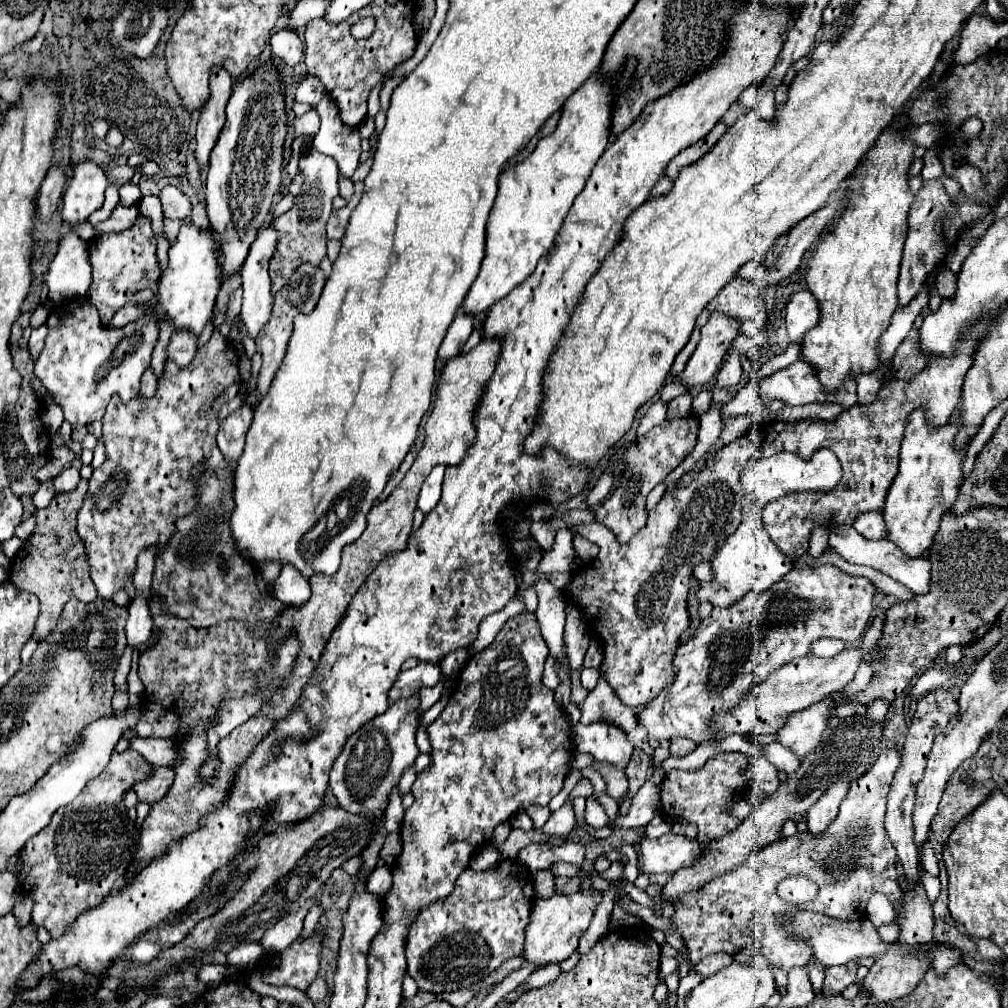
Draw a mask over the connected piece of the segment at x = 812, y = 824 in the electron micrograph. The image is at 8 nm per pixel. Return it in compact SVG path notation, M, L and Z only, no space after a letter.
M837 782L825 790L825 794L807 810L809 834L821 836L829 828L831 820L835 820L835 816L839 812L841 800L845 798L847 792L849 792L849 782Z

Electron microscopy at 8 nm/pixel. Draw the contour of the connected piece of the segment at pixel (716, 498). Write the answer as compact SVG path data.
M759 432L745 434L739 440L723 446L717 452L715 464L703 470L691 486L673 490L661 498L661 502L649 512L647 524L627 544L619 544L617 538L599 522L569 526L573 534L579 534L599 546L599 556L595 558L595 564L575 574L567 596L571 596L579 604L587 624L593 624L593 630L597 630L597 634L601 636L605 650L605 678L623 704L633 708L643 706L653 700L667 684L671 684L671 658L675 648L679 646L681 634L689 626L687 592L693 566L699 562L707 562L709 556L717 552L719 544L723 544L725 538L735 532L735 528L743 520L741 510L745 504L745 492L741 488L741 470L757 452L765 448L765 436L761 438Z

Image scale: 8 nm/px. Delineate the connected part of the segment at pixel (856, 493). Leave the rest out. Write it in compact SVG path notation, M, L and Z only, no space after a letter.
M989 316L987 320L981 320L977 326L973 326L971 330L967 330L963 334L963 340L957 344L957 352L953 358L933 358L927 362L925 370L915 374L911 378L911 382L899 382L895 378L887 378L877 394L877 400L869 406L851 406L845 412L841 412L837 416L837 420L833 422L825 422L825 420L815 420L815 418L807 418L807 420L799 420L799 422L789 422L789 424L781 424L779 422L779 434L775 436L775 446L779 446L779 450L791 452L799 456L811 456L815 450L819 448L831 448L843 468L843 480L829 492L791 492L791 496L783 496L779 500L771 500L771 504L765 504L763 508L763 524L767 534L771 536L771 540L783 554L792 558L799 559L805 555L809 548L809 538L811 528L817 524L823 526L837 526L844 524L853 524L855 518L863 512L869 510L881 510L887 498L887 490L897 474L897 466L899 466L899 446L903 442L903 428L905 428L905 416L907 412L923 406L927 412L927 418L931 420L931 424L945 424L951 416L951 412L959 406L959 396L961 396L961 384L965 378L965 372L971 368L973 360L971 354L975 350L977 340L985 334L987 330L987 322L993 320L995 316Z

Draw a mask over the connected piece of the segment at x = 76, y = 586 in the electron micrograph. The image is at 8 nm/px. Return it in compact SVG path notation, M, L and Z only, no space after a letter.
M81 478L77 488L71 492L57 494L51 504L43 510L35 510L35 532L25 540L25 546L17 552L15 560L11 562L9 580L25 592L33 592L41 602L41 616L37 620L33 638L41 642L51 634L51 630L57 626L57 620L61 616L61 610L65 602L75 596L81 602L93 602L97 598L97 589L87 564L87 550L83 548L83 540L79 540L77 534L77 512L83 504L83 498L87 494L87 480Z

